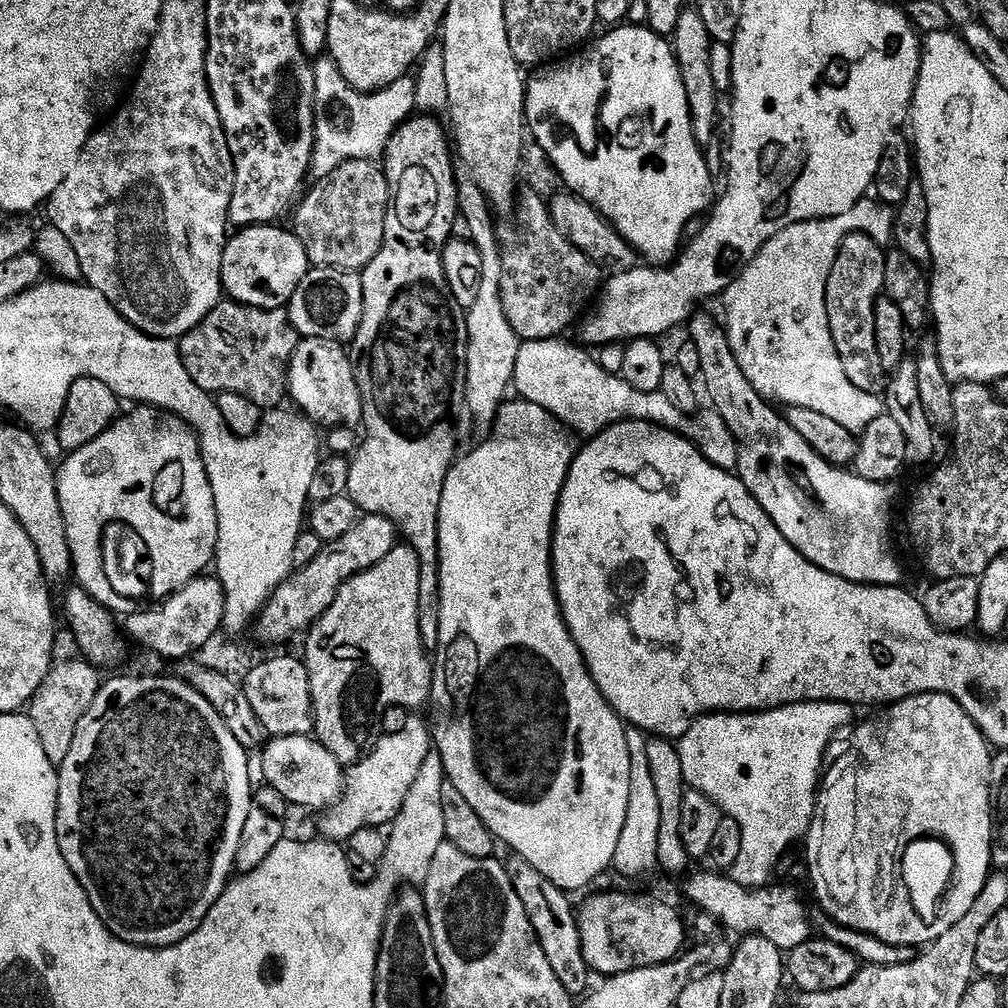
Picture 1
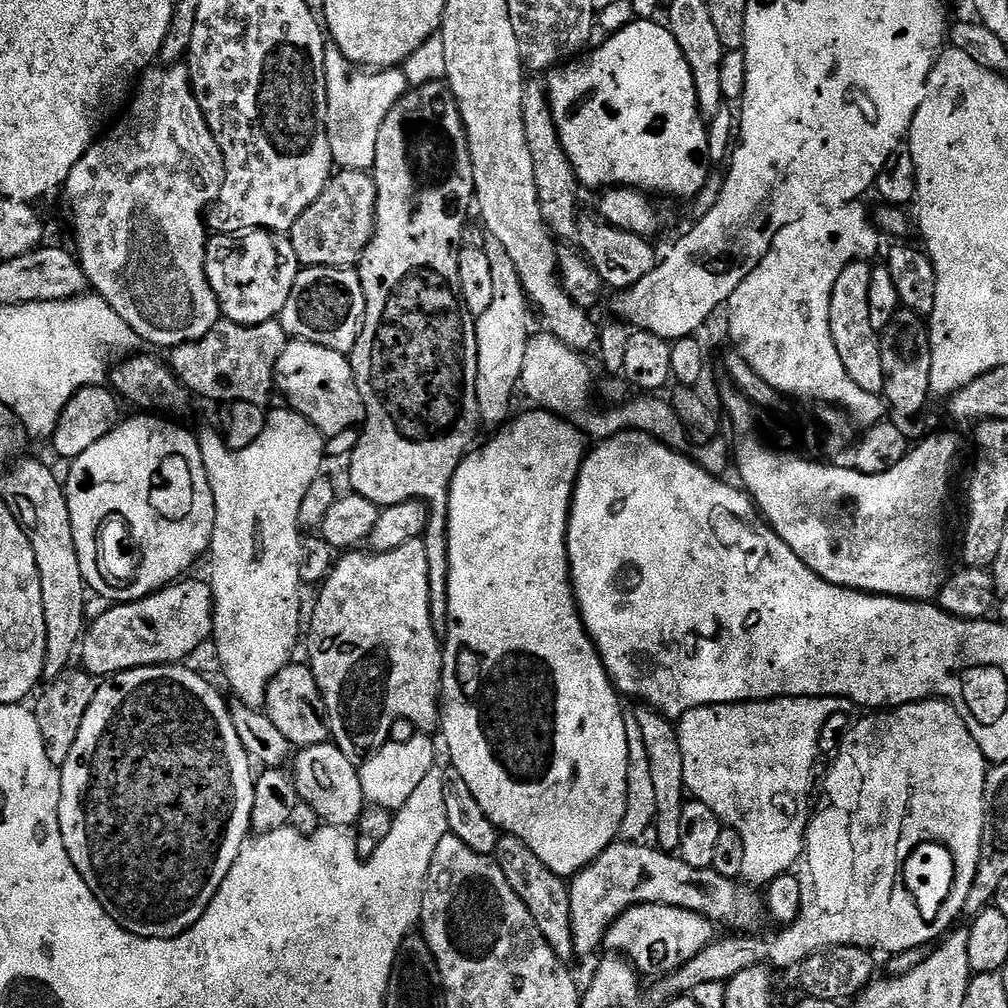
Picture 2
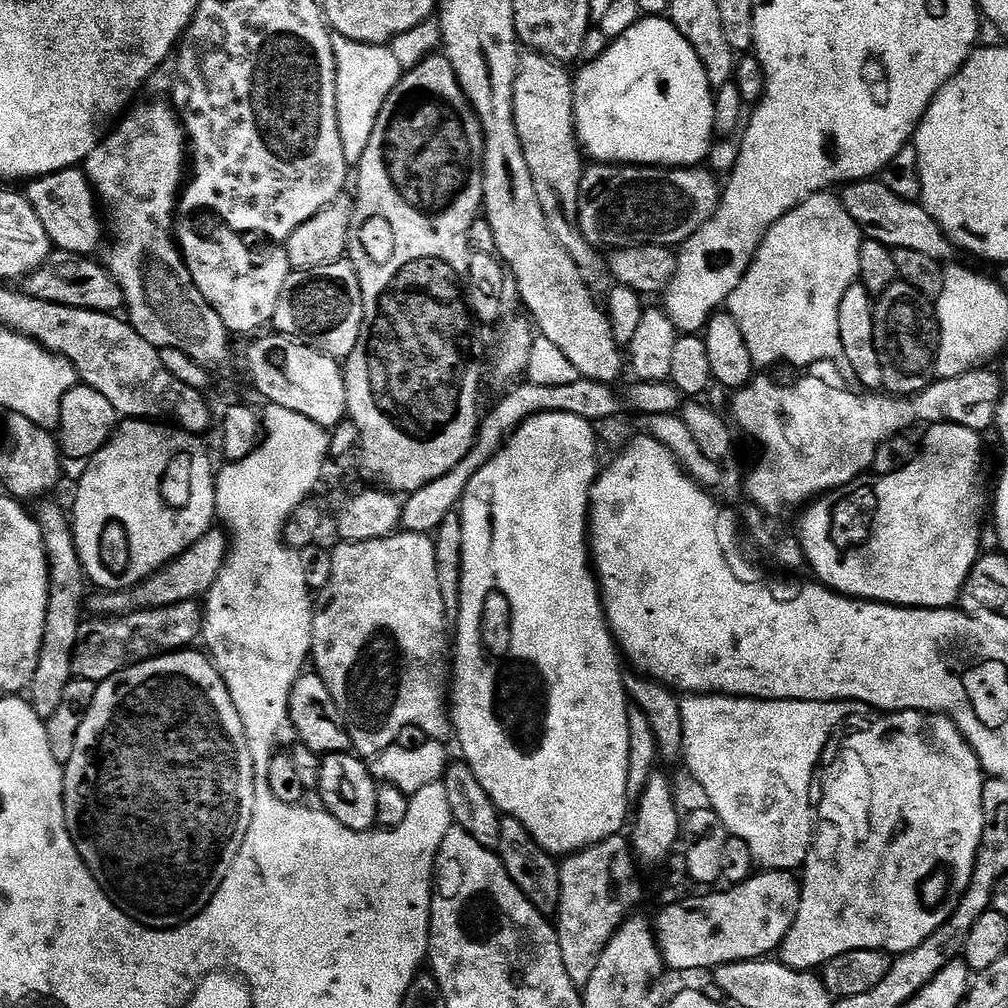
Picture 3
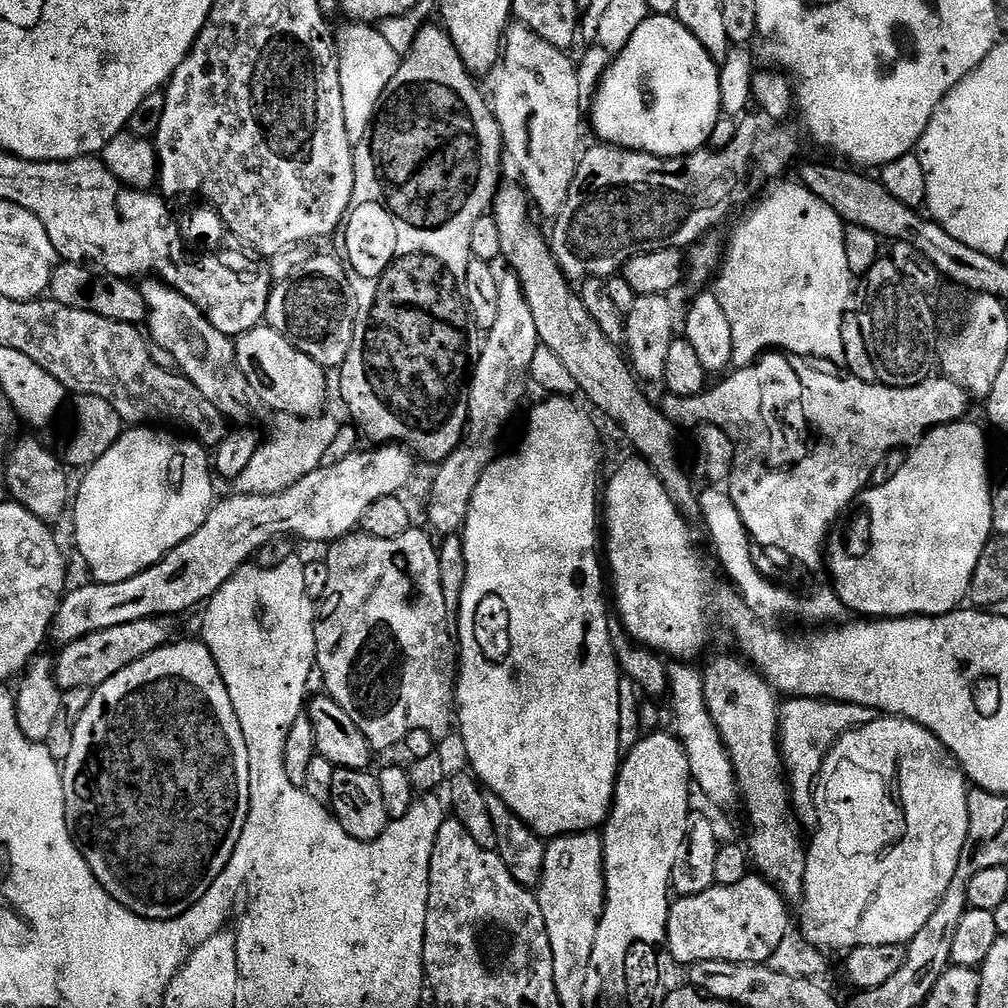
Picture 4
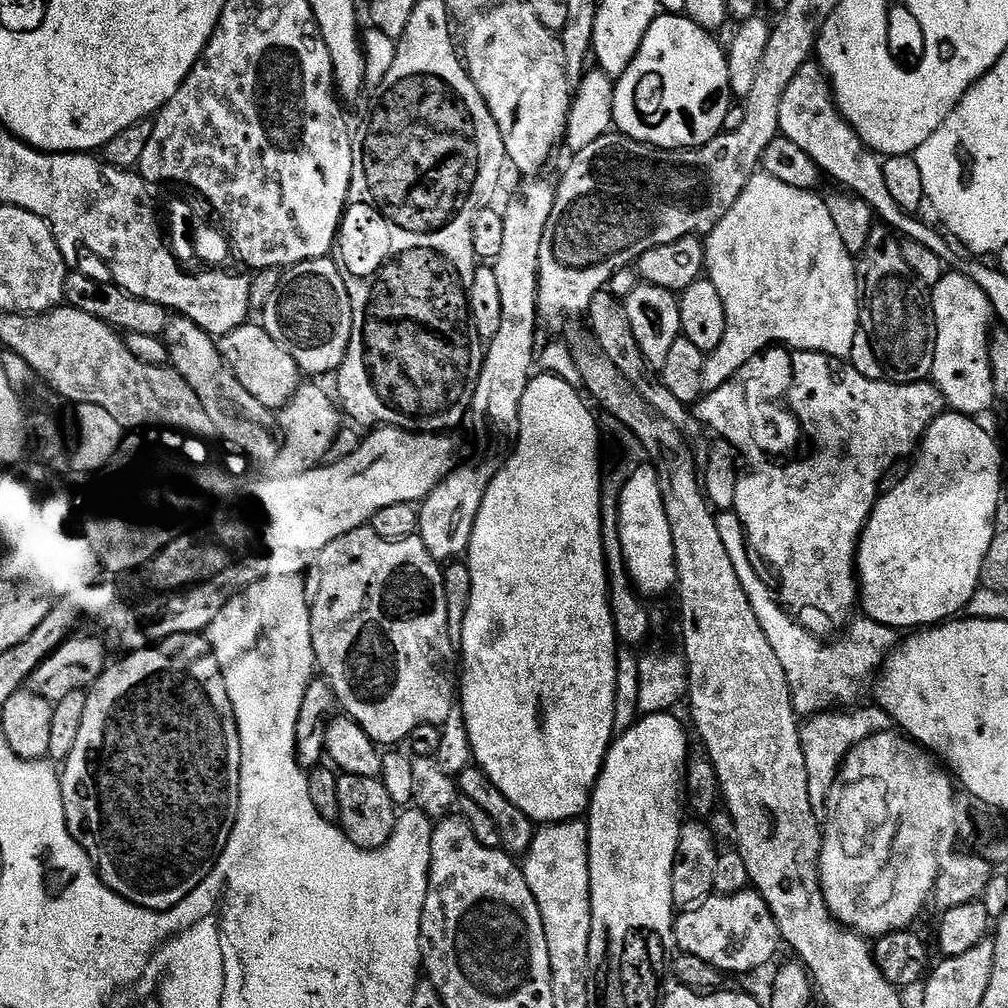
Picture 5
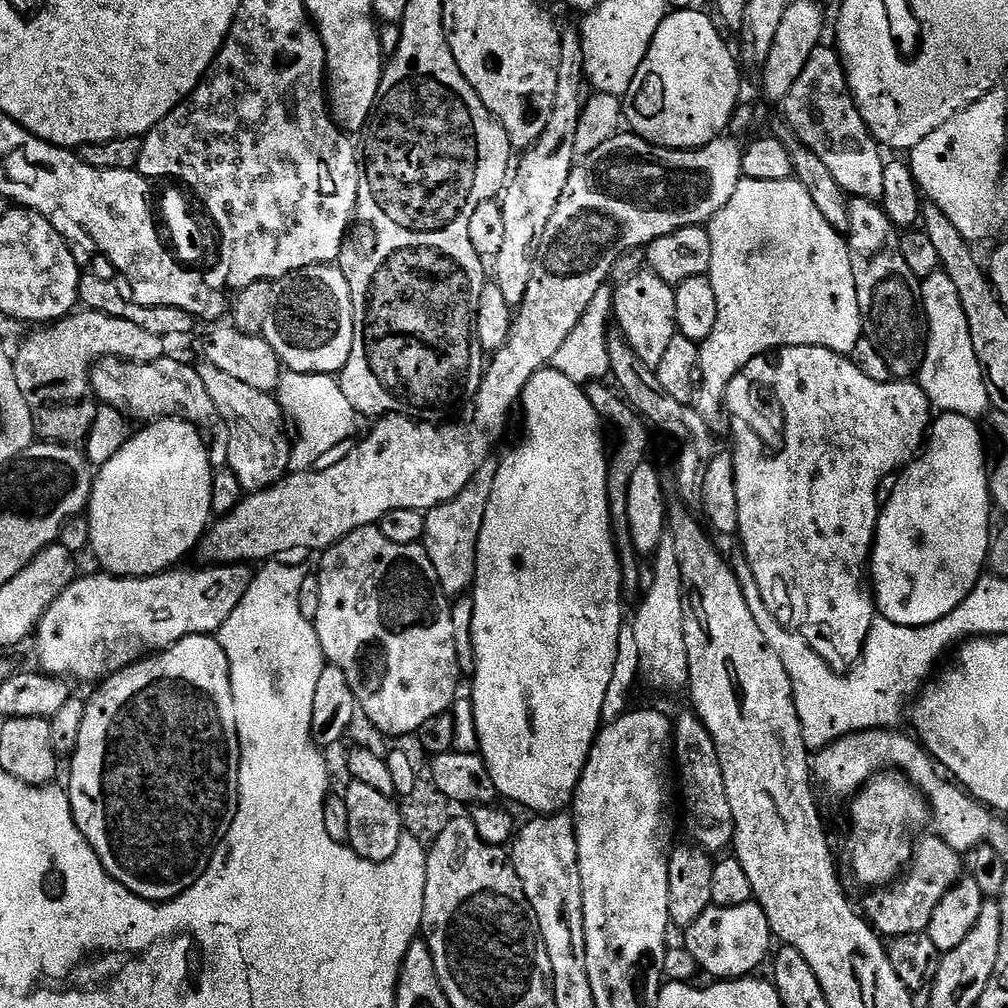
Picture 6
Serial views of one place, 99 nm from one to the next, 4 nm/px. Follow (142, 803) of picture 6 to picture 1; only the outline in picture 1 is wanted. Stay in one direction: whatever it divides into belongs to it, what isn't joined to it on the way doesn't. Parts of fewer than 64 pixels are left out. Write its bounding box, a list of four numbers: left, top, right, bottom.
[56,675,254,948]

